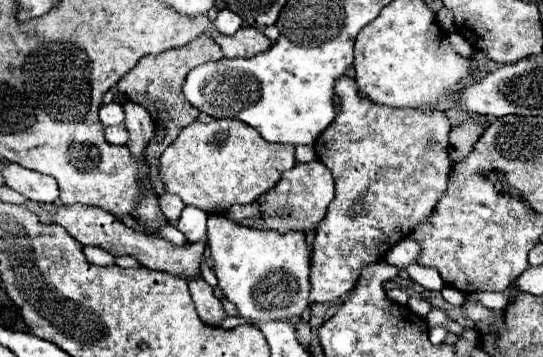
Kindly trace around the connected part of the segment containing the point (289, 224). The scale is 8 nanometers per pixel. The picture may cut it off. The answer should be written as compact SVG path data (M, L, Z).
M313 160L307 164L297 164L295 168L287 170L281 176L281 180L277 182L277 188L273 186L271 190L265 192L263 200L257 200L261 216L247 218L243 220L243 224L249 228L257 228L257 230L277 230L277 232L297 230L297 232L309 234L325 218L327 206L331 204L333 196L335 196L333 176L323 162Z

